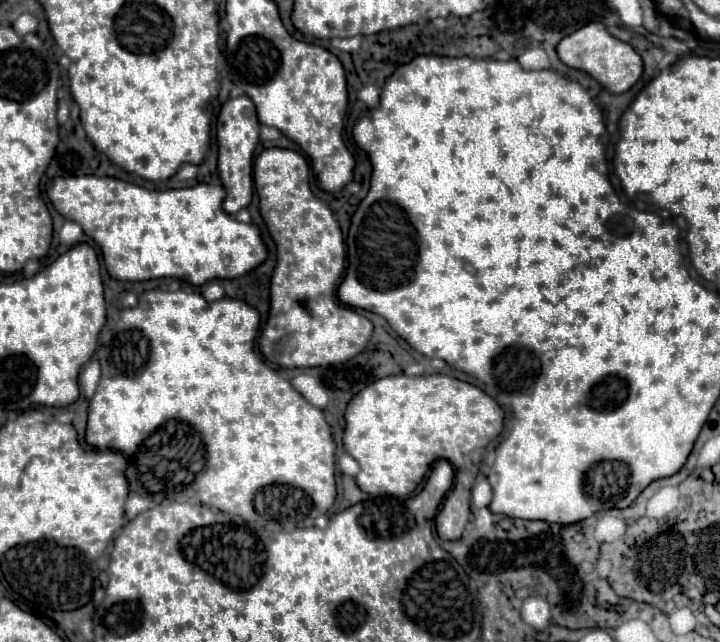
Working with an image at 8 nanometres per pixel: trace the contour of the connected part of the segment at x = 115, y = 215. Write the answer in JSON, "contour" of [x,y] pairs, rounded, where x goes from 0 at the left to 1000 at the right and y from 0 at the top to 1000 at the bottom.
{"contour":[[[76,276],[65,304],[74,322],[93,341],[110,347],[115,360],[140,385],[146,416],[154,431],[171,438],[204,438],[243,431],[265,444],[282,444],[296,435],[326,435],[360,416],[371,403],[371,385],[363,360],[351,347],[335,347],[310,329],[313,294],[307,288],[271,288],[260,294],[210,298],[160,276]]]}

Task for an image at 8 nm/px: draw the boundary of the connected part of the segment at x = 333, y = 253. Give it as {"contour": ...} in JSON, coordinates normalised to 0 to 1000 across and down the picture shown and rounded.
{"contour":[[[368,232],[354,248],[351,266],[363,316],[360,329],[385,379],[385,416],[376,431],[376,484],[360,525],[360,544],[376,565],[390,572],[454,572],[479,565],[507,544],[518,519],[518,503],[468,466],[468,447],[479,416],[474,354],[457,319],[432,301],[429,257],[418,238],[404,232]]]}

